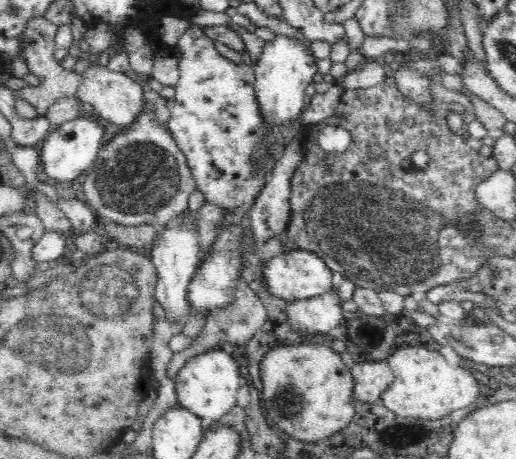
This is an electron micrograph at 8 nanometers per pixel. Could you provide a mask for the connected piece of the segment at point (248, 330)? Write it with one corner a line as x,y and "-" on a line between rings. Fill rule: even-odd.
240,276
235,284
236,295
233,303
227,305
227,307
223,307
223,309
211,311
211,313
207,315
206,324
194,339
194,342
187,347
187,349
173,354
167,371
167,376
171,379
177,377
179,371
186,365
191,357
199,355
199,353
205,353
205,351
211,351
217,347
217,345
221,345
221,343
238,344
243,347
249,339
261,329
263,323
266,322
267,312
265,307
257,295
248,287
247,282

